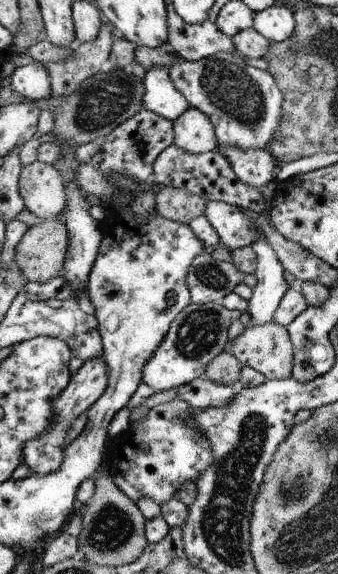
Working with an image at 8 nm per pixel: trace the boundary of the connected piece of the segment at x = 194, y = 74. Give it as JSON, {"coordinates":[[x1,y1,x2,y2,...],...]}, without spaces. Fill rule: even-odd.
{"coordinates":[[166,42,158,48,137,46,134,58,134,64,140,64,146,72,154,66,168,70,171,82,184,95,186,102,211,119,219,146,265,150,280,129,282,92,267,70,250,66,237,52,218,52,198,61,187,61,179,55,174,58,173,48]]}

